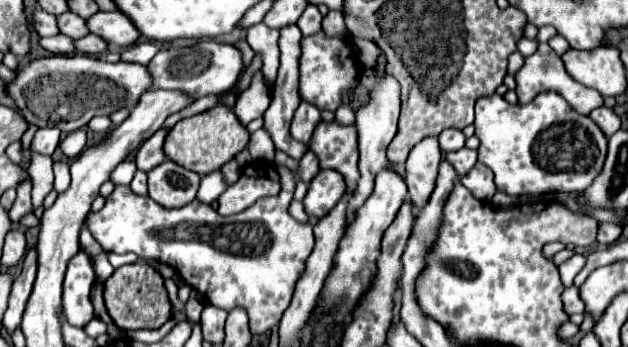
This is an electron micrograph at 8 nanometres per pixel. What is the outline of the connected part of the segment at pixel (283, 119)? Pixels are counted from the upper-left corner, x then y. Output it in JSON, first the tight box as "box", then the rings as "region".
{"box":[262,24,308,160],"region":[[[296,24],[292,26],[284,26],[280,28],[280,70],[278,70],[278,78],[276,78],[276,86],[272,90],[272,102],[266,110],[266,114],[262,116],[264,120],[264,128],[266,132],[270,134],[276,150],[280,152],[286,152],[288,156],[300,160],[304,156],[304,152],[308,150],[302,142],[292,142],[292,136],[290,136],[290,122],[292,122],[292,116],[296,112],[296,108],[300,106],[300,96],[298,96],[298,56],[300,56],[300,38],[302,38],[302,32],[298,30]]]}

